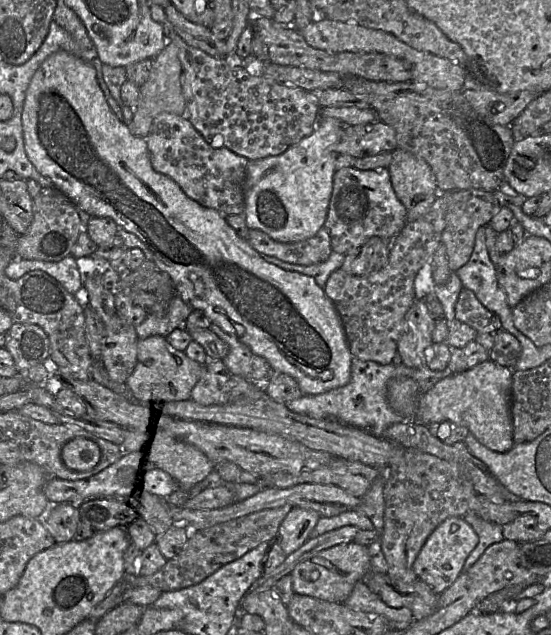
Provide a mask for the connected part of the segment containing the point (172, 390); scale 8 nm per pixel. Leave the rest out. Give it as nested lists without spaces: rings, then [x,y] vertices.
[[[153,335],[138,340],[136,363],[124,388],[132,400],[141,404],[188,400],[201,374],[201,364],[190,359],[185,351],[173,348],[165,337]]]

